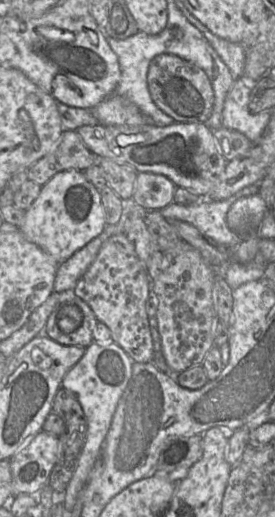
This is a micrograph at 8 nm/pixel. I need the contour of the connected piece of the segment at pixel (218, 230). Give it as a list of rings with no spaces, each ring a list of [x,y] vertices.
[[[259,184],[246,187],[226,200],[213,201],[201,198],[198,203],[192,205],[172,202],[159,212],[167,221],[182,221],[193,225],[220,245],[235,246],[242,241],[243,237],[227,226],[227,212],[239,198],[257,193],[259,193]]]

